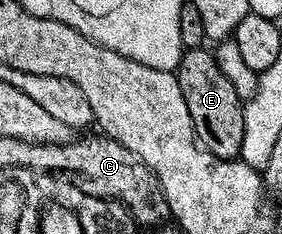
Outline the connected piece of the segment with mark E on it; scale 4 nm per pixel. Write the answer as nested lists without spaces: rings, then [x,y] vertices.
[[[207,48],[184,49],[177,77],[181,84],[181,96],[185,96],[185,104],[189,104],[189,116],[193,120],[193,128],[195,135],[199,137],[199,143],[209,152],[213,152],[213,156],[238,159],[245,126],[244,99],[237,96],[233,84],[229,84],[228,78],[225,77],[225,72],[217,68],[214,53]]]

